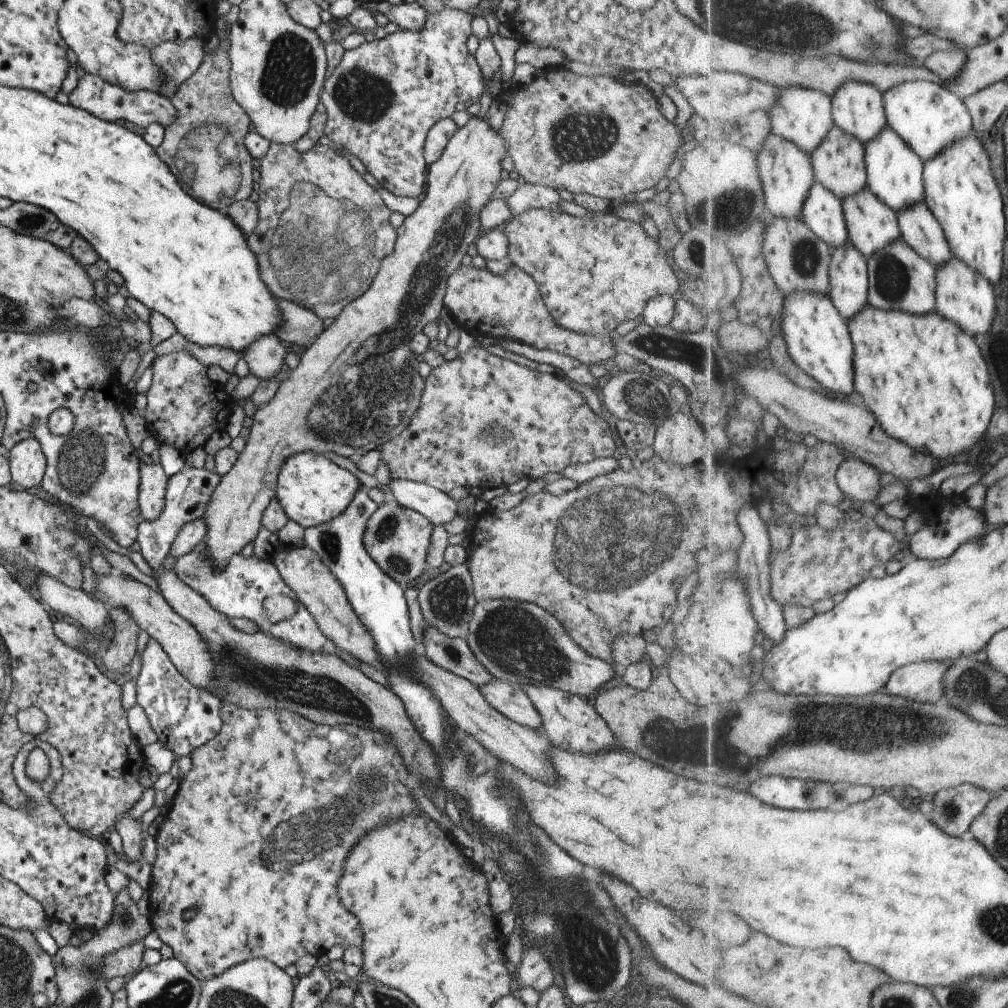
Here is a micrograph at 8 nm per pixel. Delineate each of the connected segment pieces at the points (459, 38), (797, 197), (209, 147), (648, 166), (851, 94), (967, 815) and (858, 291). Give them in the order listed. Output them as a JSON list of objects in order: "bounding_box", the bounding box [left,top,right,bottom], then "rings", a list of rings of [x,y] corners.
[{"bounding_box":[320,10,484,198],"rings":[[[439,10],[439,12],[433,12],[433,14],[427,13],[425,16],[425,24],[419,32],[405,32],[404,30],[397,29],[393,34],[385,35],[384,38],[379,40],[371,40],[353,48],[352,50],[345,51],[341,57],[341,62],[333,68],[333,72],[329,76],[325,77],[323,81],[322,91],[320,92],[321,104],[325,107],[326,120],[323,129],[323,136],[326,136],[329,140],[343,148],[344,151],[349,152],[363,164],[365,170],[373,176],[377,181],[377,184],[381,188],[385,188],[387,192],[395,194],[395,196],[401,196],[401,198],[420,198],[424,191],[426,183],[426,162],[423,156],[423,143],[429,128],[433,126],[438,120],[442,118],[450,117],[455,111],[455,104],[457,102],[466,102],[467,100],[475,101],[479,98],[481,90],[483,90],[484,82],[479,68],[479,63],[475,58],[475,55],[471,55],[465,49],[465,41],[471,34],[470,22],[473,19],[473,15],[469,12],[459,12],[458,10]]]},{"bounding_box":[757,132,816,220],"rings":[[[771,132],[763,148],[757,155],[757,166],[759,166],[759,176],[762,187],[765,188],[766,208],[768,215],[793,220],[793,218],[803,217],[805,200],[815,186],[816,176],[813,168],[812,157],[805,154],[795,142]]]},{"bounding_box":[154,16,256,213],"rings":[[[218,16],[214,27],[219,46],[213,54],[203,55],[201,66],[169,97],[177,114],[173,124],[164,128],[161,144],[154,152],[189,196],[225,213],[229,204],[249,198],[256,181],[256,161],[243,146],[250,120],[235,102],[229,86],[227,22]]]},{"bounding_box":[498,68,690,200],"rings":[[[563,68],[537,72],[535,78],[527,86],[506,91],[509,95],[507,96],[507,110],[505,110],[505,116],[501,127],[498,129],[498,134],[507,146],[507,153],[511,158],[511,162],[513,162],[514,171],[517,172],[519,181],[523,183],[546,186],[555,190],[565,190],[571,194],[589,194],[605,198],[605,200],[613,200],[621,196],[627,196],[627,194],[633,195],[635,192],[653,188],[665,176],[674,158],[690,145],[690,143],[683,141],[677,126],[661,116],[653,87],[645,83],[643,78],[628,83],[606,75],[579,76]]]},{"bounding_box":[831,82,888,145],"rings":[[[845,82],[831,100],[837,126],[857,136],[864,145],[888,126],[883,93],[873,84]]]},{"bounding_box":[931,783,991,836],"rings":[[[965,783],[961,786],[938,792],[931,798],[933,811],[931,819],[949,836],[961,836],[975,822],[979,814],[991,802],[991,793],[984,788]]]},{"bounding_box":[829,241,869,321],"rings":[[[851,241],[846,246],[833,249],[829,282],[829,296],[847,321],[869,306],[868,257]]]}]

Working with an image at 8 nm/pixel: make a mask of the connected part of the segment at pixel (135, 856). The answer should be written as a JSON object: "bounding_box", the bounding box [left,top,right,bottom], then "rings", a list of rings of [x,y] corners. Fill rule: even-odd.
{"bounding_box":[110,814,145,863],"rings":[[[123,814],[115,821],[110,831],[115,830],[121,840],[121,848],[127,863],[139,862],[143,858],[141,854],[142,836],[145,834],[145,826],[141,820],[133,820],[127,814]]]}

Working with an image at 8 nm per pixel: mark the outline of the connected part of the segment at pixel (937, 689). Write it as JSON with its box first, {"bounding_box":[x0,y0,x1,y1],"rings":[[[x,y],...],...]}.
{"bounding_box":[885,661,952,703],"rings":[[[929,661],[899,668],[891,676],[885,692],[923,703],[939,703],[945,697],[945,674],[952,663]]]}

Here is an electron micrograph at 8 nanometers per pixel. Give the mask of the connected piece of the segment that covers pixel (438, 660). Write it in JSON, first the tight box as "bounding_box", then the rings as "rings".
{"bounding_box":[419,624,493,688],"rings":[[[427,624],[423,628],[423,643],[419,651],[429,663],[467,680],[477,688],[493,679],[477,663],[463,639],[443,635],[432,625]]]}

